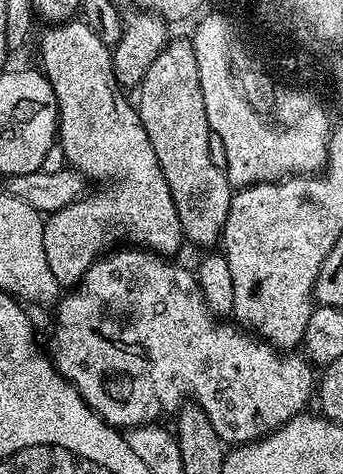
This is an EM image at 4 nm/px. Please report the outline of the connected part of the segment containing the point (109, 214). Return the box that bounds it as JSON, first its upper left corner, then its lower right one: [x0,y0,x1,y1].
[40,20,184,288]

